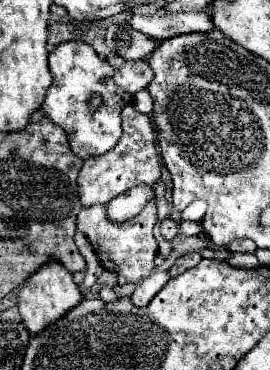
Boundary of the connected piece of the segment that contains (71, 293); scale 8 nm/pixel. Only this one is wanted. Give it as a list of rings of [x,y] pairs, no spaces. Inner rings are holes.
[[[45,262],[45,266],[41,266],[41,270],[35,270],[33,276],[29,276],[17,292],[19,314],[31,334],[39,334],[39,330],[45,330],[49,322],[55,322],[57,318],[61,318],[67,310],[77,306],[81,300],[83,300],[83,294],[79,286],[73,282],[73,274],[65,270],[61,262]]]

